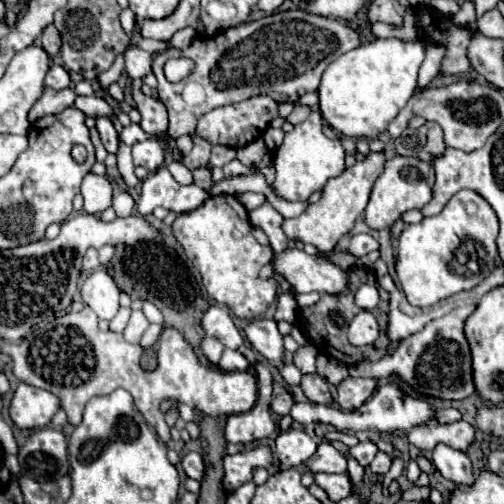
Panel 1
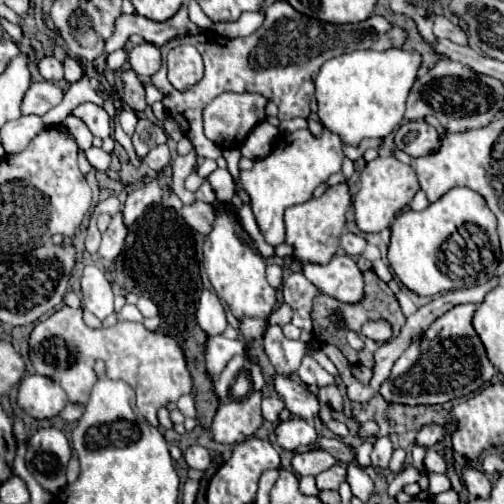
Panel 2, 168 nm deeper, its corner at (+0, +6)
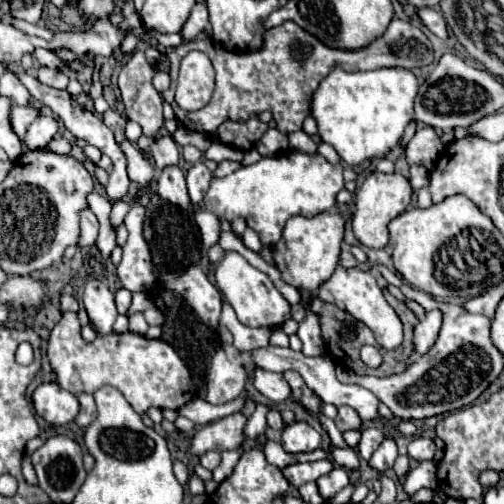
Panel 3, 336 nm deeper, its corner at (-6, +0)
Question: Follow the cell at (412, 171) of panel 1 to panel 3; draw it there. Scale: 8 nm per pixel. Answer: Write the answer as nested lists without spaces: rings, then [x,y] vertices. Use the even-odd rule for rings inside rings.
[[[372,171],[370,175],[366,175],[366,179],[358,185],[356,189],[356,213],[352,217],[352,229],[356,239],[364,245],[364,247],[372,247],[372,249],[380,249],[388,245],[388,223],[398,217],[402,211],[406,211],[406,207],[410,205],[412,199],[412,187],[410,181],[400,175],[400,173],[380,173],[380,171]]]

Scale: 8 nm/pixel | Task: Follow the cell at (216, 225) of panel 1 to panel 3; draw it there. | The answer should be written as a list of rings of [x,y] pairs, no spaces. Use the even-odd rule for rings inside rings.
[[[226,251],[216,265],[216,285],[222,297],[232,305],[238,321],[248,327],[280,327],[290,317],[290,303],[276,291],[266,273],[252,267],[240,253]]]

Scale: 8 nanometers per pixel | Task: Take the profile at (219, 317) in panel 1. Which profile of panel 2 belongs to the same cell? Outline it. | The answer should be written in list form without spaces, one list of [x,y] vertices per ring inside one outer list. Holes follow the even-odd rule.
[[[204,289],[200,295],[200,307],[196,311],[196,319],[198,319],[198,325],[208,335],[220,335],[228,327],[226,313],[224,313],[220,299],[208,289]]]

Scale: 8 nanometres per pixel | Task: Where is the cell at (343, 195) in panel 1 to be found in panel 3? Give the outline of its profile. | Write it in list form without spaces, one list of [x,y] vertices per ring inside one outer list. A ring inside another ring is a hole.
[[[336,209],[322,211],[314,217],[290,217],[282,239],[274,245],[274,261],[282,273],[282,279],[300,291],[316,291],[324,281],[330,279],[340,263],[340,247],[344,239],[344,215]]]

